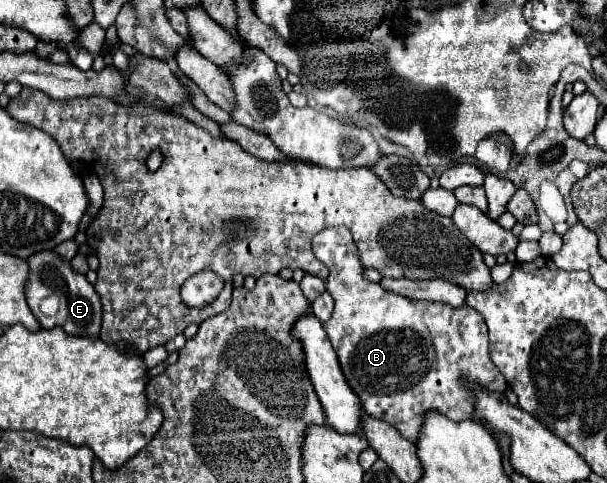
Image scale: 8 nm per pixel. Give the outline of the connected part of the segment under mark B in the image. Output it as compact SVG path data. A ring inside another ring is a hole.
M325 228L319 232L313 238L313 254L329 268L327 290L335 300L335 314L325 322L327 336L337 352L347 384L359 396L359 402L369 416L389 422L407 440L415 442L425 410L439 410L451 420L471 418L473 406L469 406L469 394L461 386L461 376L487 386L489 390L505 390L505 378L489 358L487 326L479 312L471 310L467 304L461 308L451 308L435 302L413 302L365 280L361 276L363 266L357 258L357 248L349 230L345 228Z

